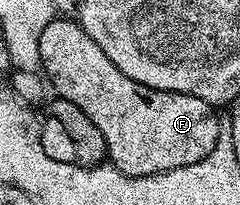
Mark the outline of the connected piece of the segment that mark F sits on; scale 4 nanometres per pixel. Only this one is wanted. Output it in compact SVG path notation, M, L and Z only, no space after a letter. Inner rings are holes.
M56 16L41 32L39 65L47 73L54 93L69 100L101 128L107 157L129 176L153 176L173 168L197 164L220 145L216 107L197 96L169 92L129 80L79 25L67 16Z

